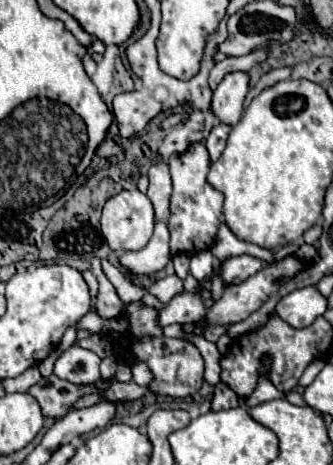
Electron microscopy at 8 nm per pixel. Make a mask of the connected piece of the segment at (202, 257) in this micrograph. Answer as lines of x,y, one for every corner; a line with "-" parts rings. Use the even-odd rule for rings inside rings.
209,250
197,252
197,254
191,256
191,268
189,268
189,272
191,272
199,282
201,282
201,280
209,280
211,270
213,270
213,262
215,262
215,258
213,258
213,254
211,254

